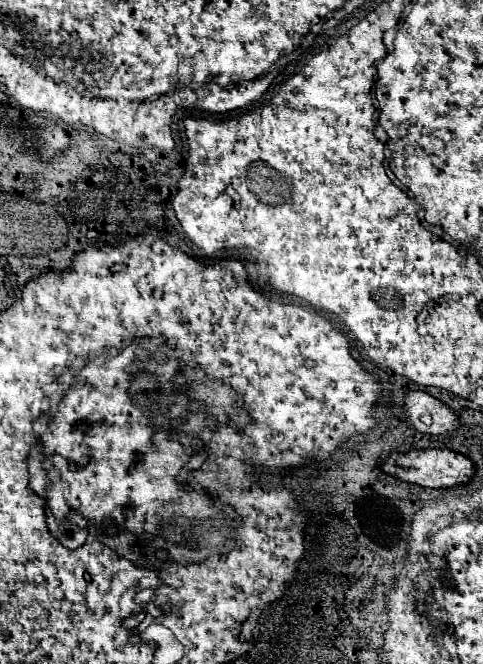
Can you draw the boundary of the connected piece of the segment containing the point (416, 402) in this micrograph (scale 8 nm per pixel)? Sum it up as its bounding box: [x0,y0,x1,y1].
[406,390,460,434]

